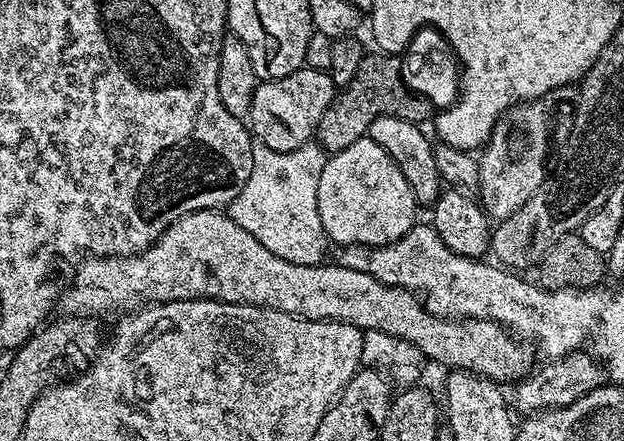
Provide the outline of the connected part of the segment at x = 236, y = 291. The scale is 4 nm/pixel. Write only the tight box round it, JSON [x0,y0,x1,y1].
[57,209,532,383]

